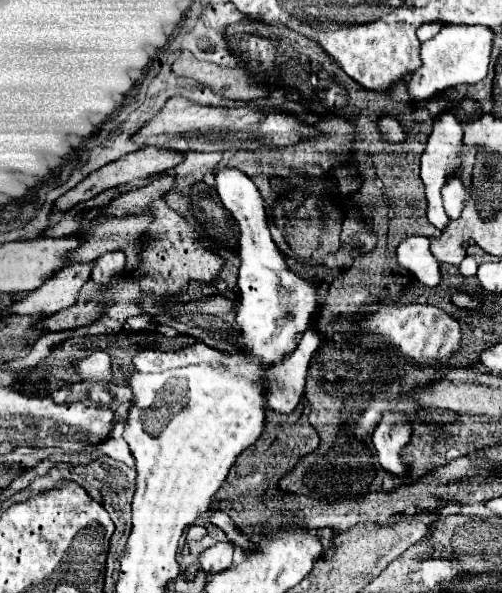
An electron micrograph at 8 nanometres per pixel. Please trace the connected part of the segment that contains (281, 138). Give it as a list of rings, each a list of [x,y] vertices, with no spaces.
[[[170,97],[164,107],[154,115],[140,131],[132,135],[138,147],[152,145],[174,151],[226,151],[226,149],[262,149],[262,147],[284,147],[300,139],[320,135],[318,129],[300,125],[294,119],[276,121],[258,109],[224,109],[224,107],[198,107],[188,103],[184,97]]]

